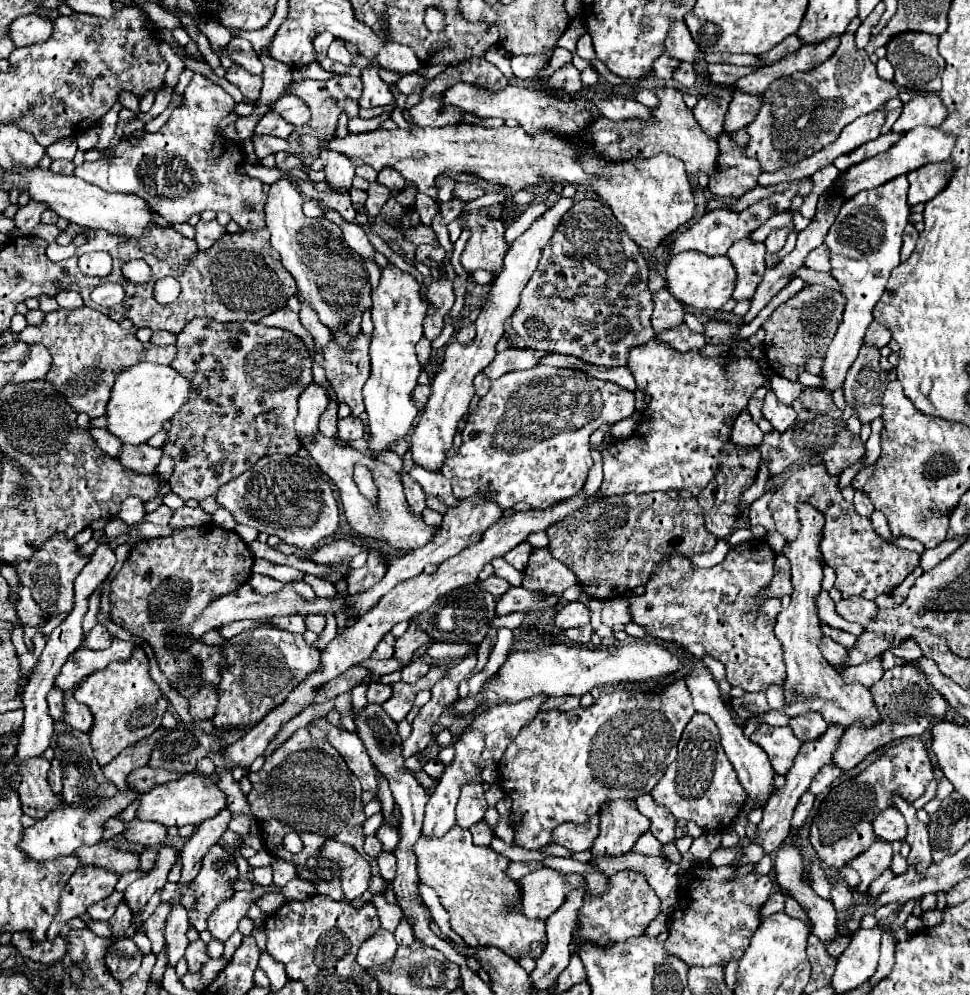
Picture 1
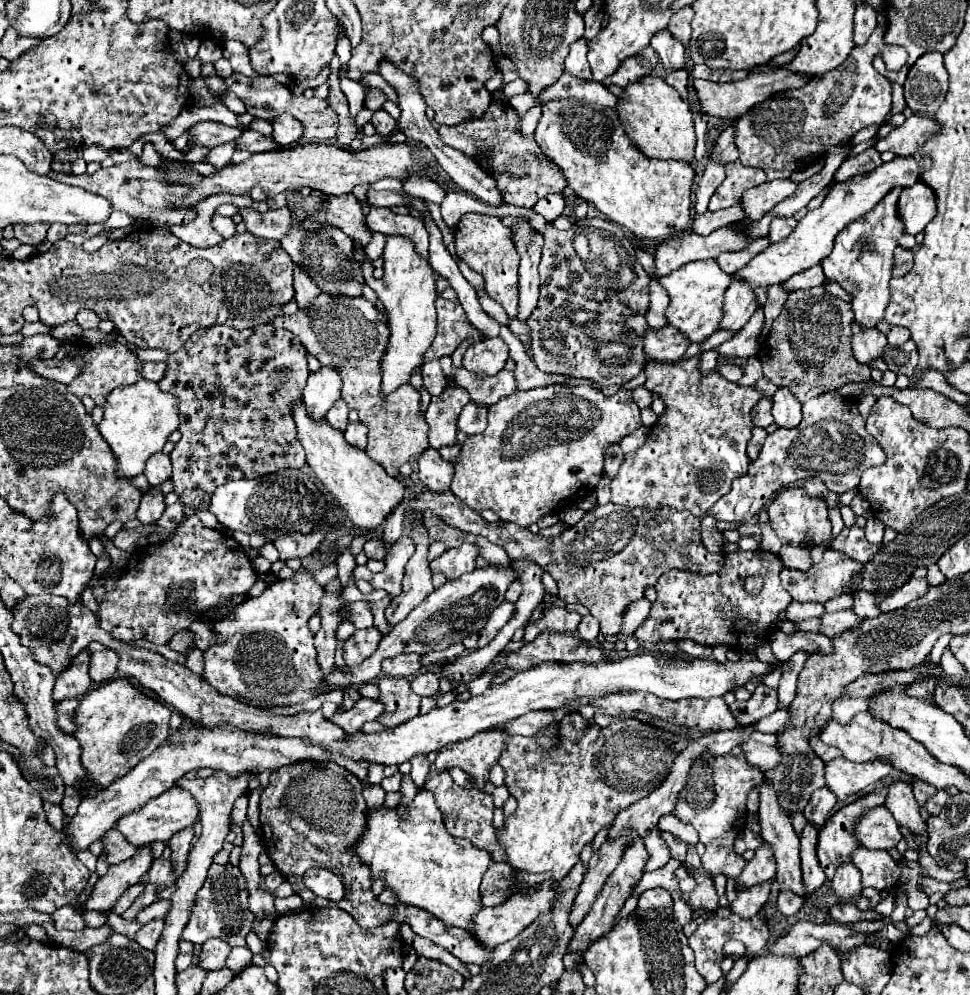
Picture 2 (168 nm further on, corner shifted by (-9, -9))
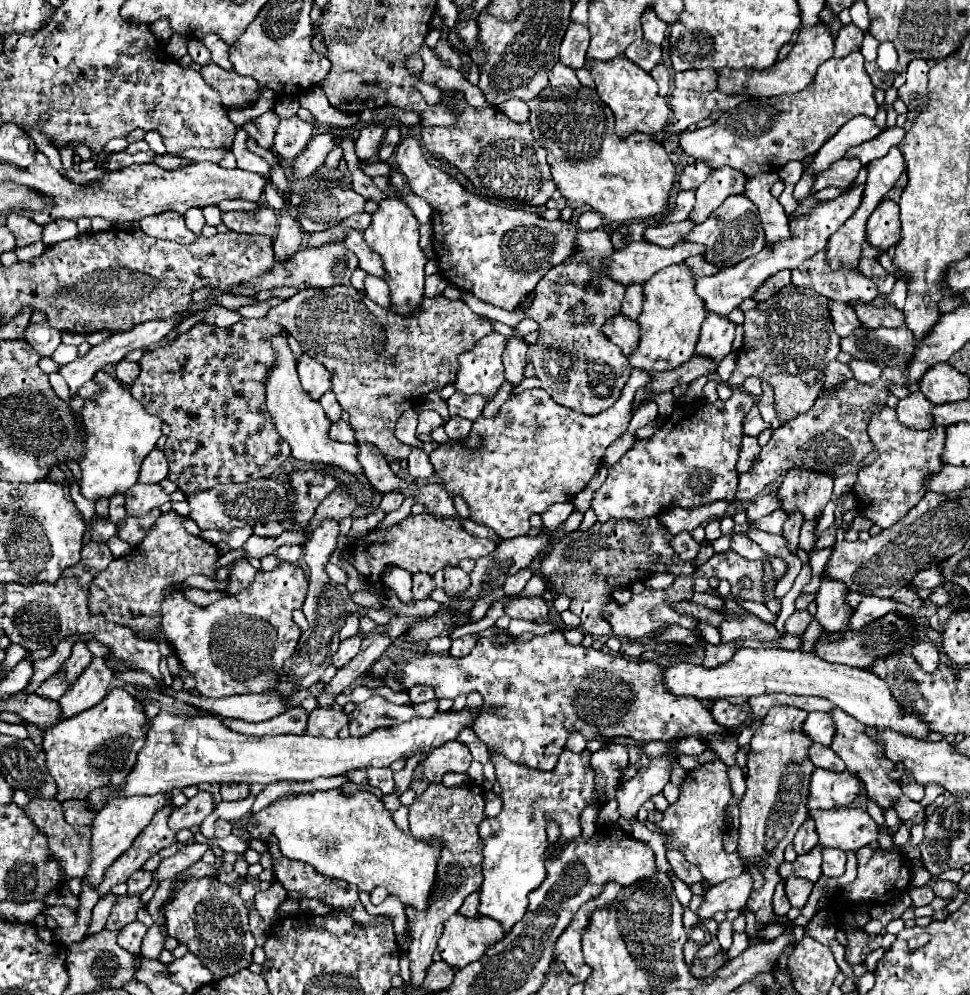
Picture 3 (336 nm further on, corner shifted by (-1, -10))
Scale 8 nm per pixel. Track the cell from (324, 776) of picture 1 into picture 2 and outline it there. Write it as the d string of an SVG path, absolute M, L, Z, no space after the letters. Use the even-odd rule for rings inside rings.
M291 764L285 768L279 768L271 774L269 786L261 792L259 802L259 820L261 820L261 842L267 850L267 856L273 860L277 870L287 878L287 882L293 886L295 894L303 898L307 906L333 906L331 900L317 898L313 892L301 884L301 878L305 870L313 866L327 868L331 872L337 872L347 888L347 894L343 900L335 902L335 906L349 912L355 922L361 928L375 928L385 924L387 920L407 922L415 934L429 938L437 946L443 946L453 956L457 956L465 964L487 964L491 950L481 948L477 940L473 940L473 934L463 928L447 928L437 920L433 914L421 910L421 908L409 908L405 904L387 906L373 896L371 880L369 880L369 868L357 860L355 852L349 852L357 840L361 840L361 832L365 830L367 820L367 804L363 800L363 784L341 768L339 764Z

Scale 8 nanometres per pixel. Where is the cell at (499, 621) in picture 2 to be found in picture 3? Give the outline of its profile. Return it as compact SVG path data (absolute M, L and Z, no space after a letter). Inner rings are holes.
M465 635L465 637L459 637L451 643L451 649L449 649L449 655L451 657L461 657L461 655L467 655L469 649L473 649L477 643L477 637L473 635Z

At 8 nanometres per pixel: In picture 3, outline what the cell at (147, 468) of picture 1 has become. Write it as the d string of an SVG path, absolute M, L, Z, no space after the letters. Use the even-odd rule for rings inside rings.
M153 449L141 463L141 473L139 473L139 481L141 483L159 483L167 477L169 469L167 469L167 459L165 453L161 449Z

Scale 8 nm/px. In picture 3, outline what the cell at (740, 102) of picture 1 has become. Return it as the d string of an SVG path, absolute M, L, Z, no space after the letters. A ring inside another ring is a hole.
M693 163L693 165L687 165L683 171L681 171L681 177L677 181L677 189L679 191L685 191L685 189L697 189L711 173L711 167L707 167L705 163Z

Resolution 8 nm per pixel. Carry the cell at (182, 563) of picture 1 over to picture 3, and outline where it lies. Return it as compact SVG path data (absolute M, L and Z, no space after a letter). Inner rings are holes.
M175 511L161 513L161 517L157 517L157 525L153 525L153 529L149 531L149 537L145 537L145 541L141 541L141 545L133 547L131 553L127 553L125 557L113 559L105 571L97 573L97 577L93 579L93 585L89 587L89 609L91 609L91 613L103 613L113 623L131 627L139 635L145 635L145 631L153 633L159 629L159 619L161 619L159 605L161 605L163 597L167 593L171 593L171 585L183 581L189 575L213 577L215 563L217 563L215 545L203 541L199 535L189 535L181 523L181 515L177 515Z

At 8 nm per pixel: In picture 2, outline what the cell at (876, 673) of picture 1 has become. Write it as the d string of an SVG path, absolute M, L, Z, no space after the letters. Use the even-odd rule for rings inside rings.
M873 696L869 698L839 698L833 702L833 720L847 724L857 712L869 710L869 700L873 700Z

